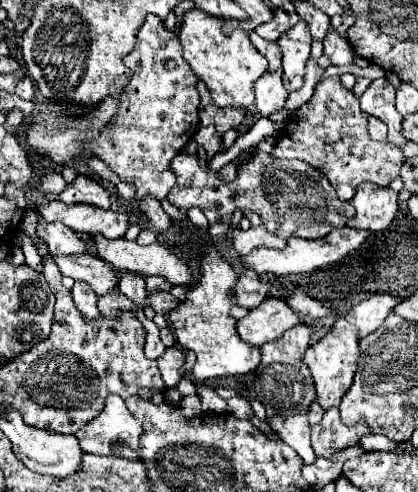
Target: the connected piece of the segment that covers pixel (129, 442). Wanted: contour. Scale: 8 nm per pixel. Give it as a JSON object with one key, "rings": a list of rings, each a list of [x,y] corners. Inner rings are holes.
{"rings":[[[108,395],[104,409],[100,411],[98,417],[94,417],[92,421],[86,423],[86,427],[82,427],[76,437],[78,443],[82,447],[84,453],[94,453],[94,455],[118,455],[122,459],[130,459],[130,461],[138,461],[138,455],[134,455],[134,451],[138,449],[138,435],[142,433],[142,425],[138,423],[138,419],[134,419],[134,415],[126,409],[124,401],[118,395]]]}

